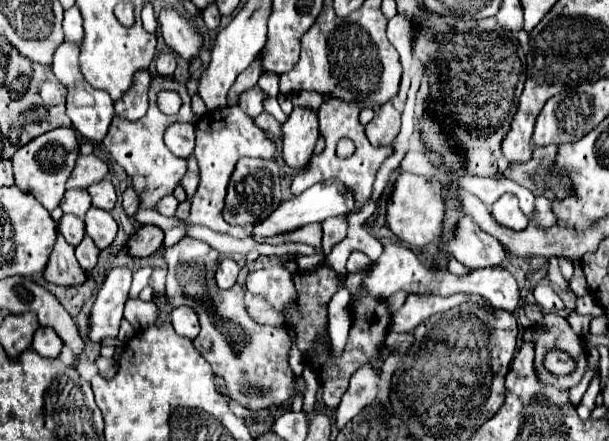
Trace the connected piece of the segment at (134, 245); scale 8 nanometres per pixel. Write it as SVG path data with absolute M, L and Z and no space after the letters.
M142 226L134 236L128 240L128 252L136 258L148 258L152 256L164 240L164 232L158 226Z

